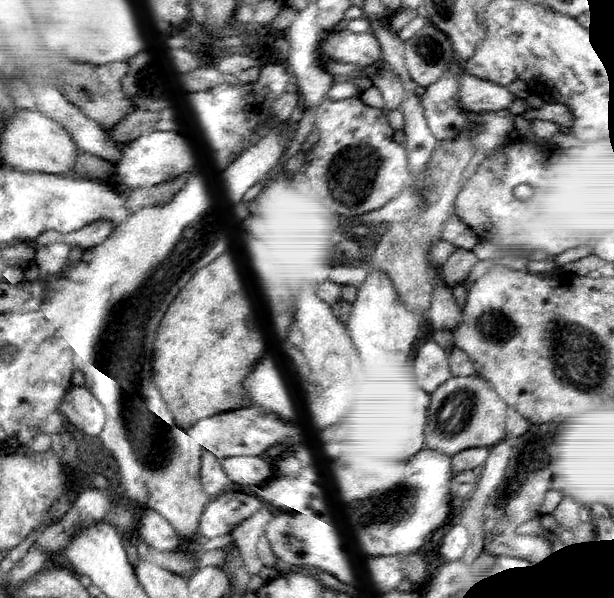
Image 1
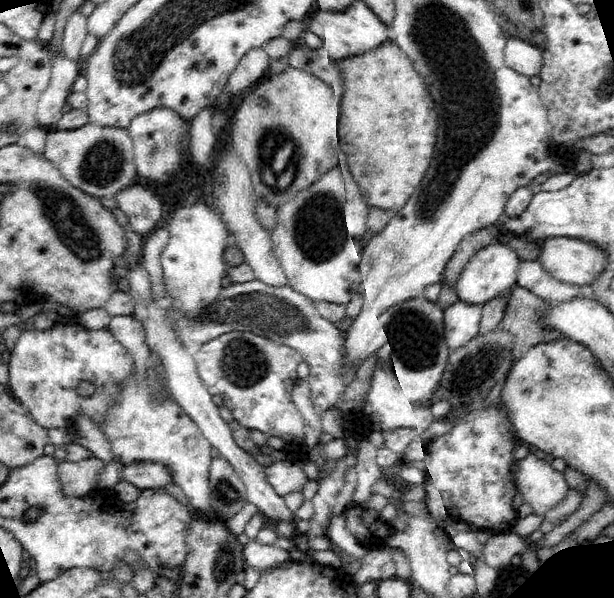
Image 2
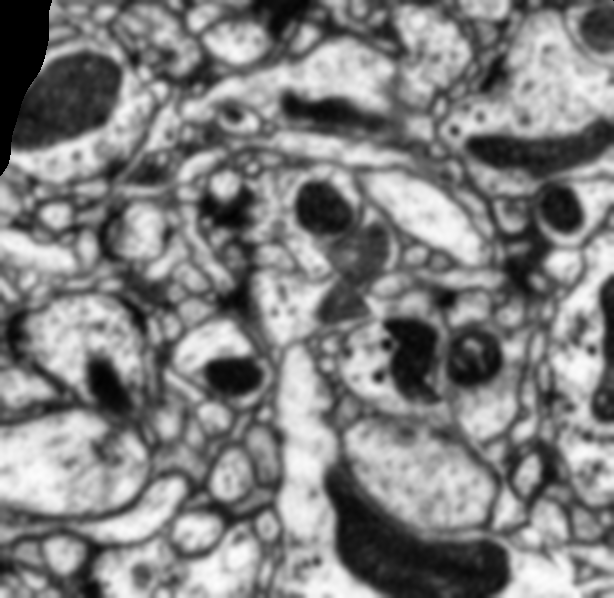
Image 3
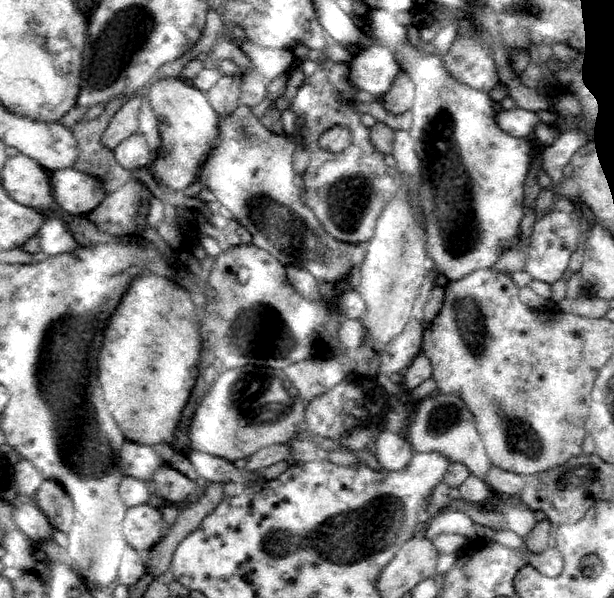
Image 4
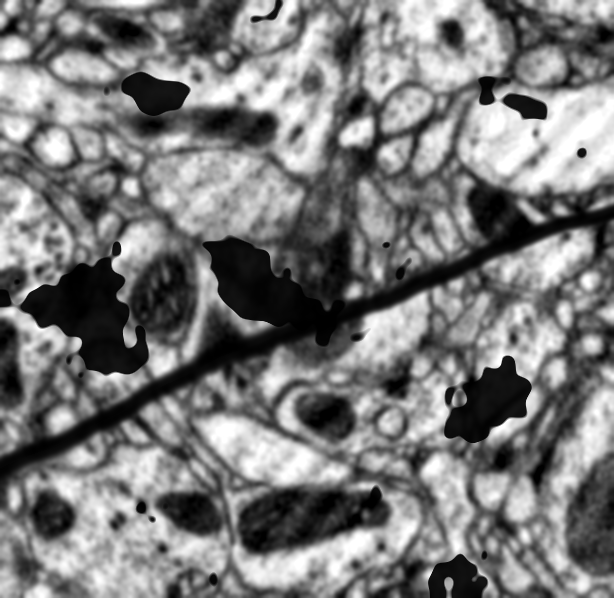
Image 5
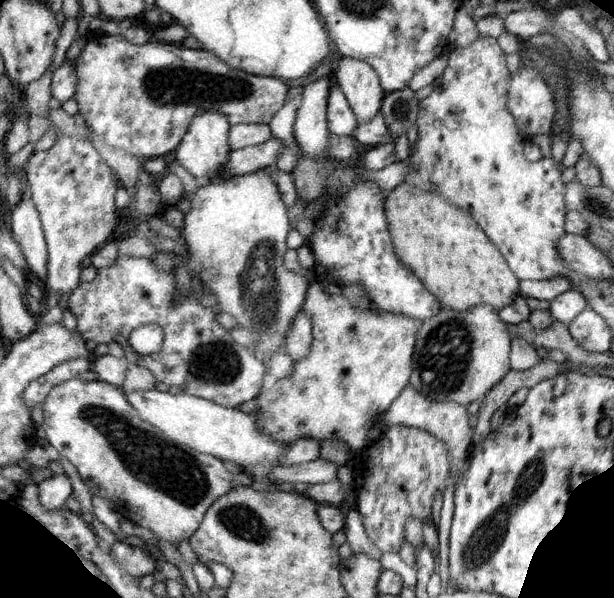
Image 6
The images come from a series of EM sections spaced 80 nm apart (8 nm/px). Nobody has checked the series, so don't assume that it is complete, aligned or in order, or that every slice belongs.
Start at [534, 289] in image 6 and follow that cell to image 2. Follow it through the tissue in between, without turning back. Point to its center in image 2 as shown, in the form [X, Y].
[331, 35]

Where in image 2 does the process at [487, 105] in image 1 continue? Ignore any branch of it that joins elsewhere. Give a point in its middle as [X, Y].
[152, 476]

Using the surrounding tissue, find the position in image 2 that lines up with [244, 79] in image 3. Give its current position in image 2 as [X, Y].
[193, 499]

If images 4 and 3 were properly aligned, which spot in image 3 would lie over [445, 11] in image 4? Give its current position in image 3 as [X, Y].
[181, 51]

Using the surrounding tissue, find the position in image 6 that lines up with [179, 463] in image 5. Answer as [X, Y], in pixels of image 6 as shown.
[289, 502]

